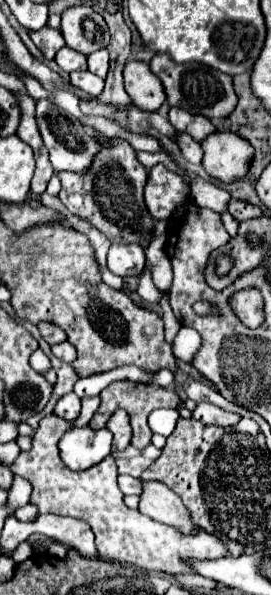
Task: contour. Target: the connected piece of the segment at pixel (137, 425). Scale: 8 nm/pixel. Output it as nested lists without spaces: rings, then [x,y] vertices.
[[[111,382],[103,392],[101,392],[101,406],[95,412],[95,416],[91,418],[89,426],[93,430],[105,428],[109,416],[115,412],[115,408],[123,408],[129,412],[131,416],[131,428],[133,428],[133,438],[135,438],[135,448],[145,448],[151,442],[151,430],[147,426],[147,416],[155,410],[155,408],[177,408],[181,404],[179,396],[175,390],[167,390],[167,388],[159,388],[159,386],[149,386],[149,384],[139,384],[139,382]]]

